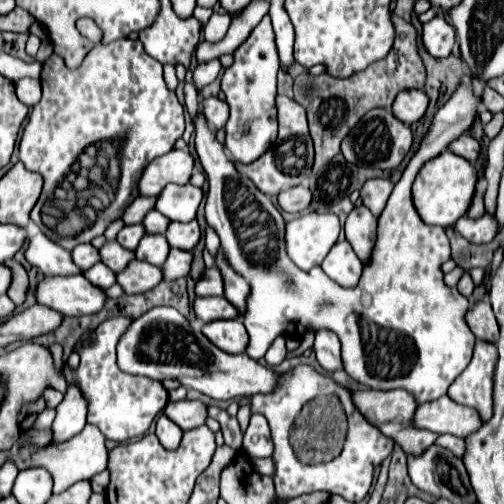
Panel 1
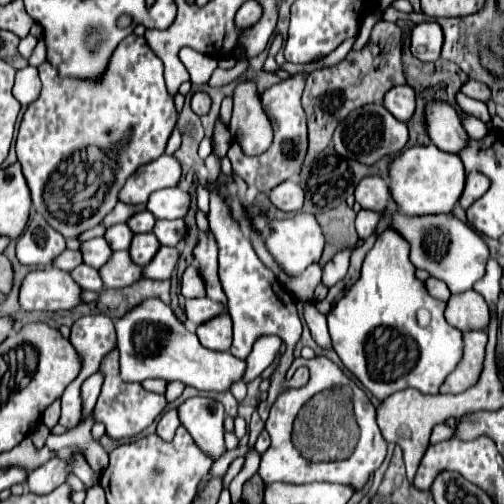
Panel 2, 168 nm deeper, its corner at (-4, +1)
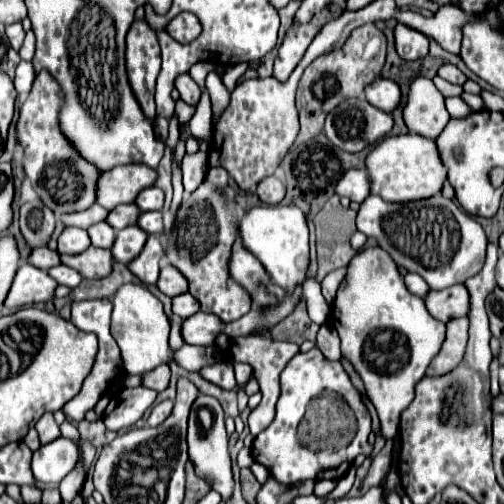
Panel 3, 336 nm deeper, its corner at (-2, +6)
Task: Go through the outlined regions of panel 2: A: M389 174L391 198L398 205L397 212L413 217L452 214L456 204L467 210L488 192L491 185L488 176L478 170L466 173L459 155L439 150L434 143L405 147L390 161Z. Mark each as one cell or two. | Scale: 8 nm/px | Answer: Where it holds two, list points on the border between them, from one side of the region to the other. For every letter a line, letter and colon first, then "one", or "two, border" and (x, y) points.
A: two, border (467, 173), (464, 189), (459, 197), (459, 203)

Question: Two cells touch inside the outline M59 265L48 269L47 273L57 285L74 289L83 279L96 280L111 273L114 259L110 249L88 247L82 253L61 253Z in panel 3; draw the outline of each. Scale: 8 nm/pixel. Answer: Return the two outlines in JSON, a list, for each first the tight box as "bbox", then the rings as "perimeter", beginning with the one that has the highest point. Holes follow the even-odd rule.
[{"bbox":[59,246,114,280],"perimeter":[[[91,246],[82,253],[61,253],[59,261],[61,265],[80,273],[83,279],[96,280],[111,273],[114,259],[111,258],[110,249]]]},{"bbox":[47,265,83,289],"perimeter":[[[55,265],[55,267],[48,269],[47,273],[52,277],[53,281],[55,281],[57,285],[65,285],[70,289],[74,289],[74,287],[83,281],[80,273],[75,272],[74,269],[71,269],[66,265]]]}]

